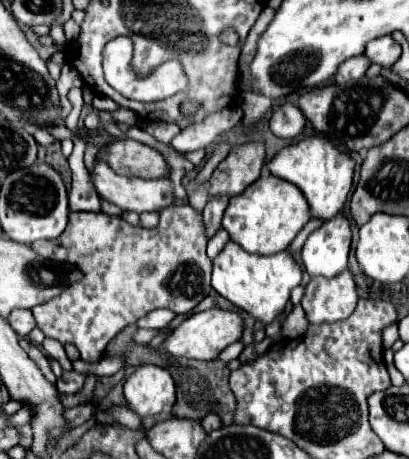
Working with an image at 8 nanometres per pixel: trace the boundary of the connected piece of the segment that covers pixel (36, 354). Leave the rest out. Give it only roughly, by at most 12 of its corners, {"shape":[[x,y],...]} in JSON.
{"shape":[[21,339],[21,347],[39,365],[43,375],[55,383],[49,357],[29,339]]}

